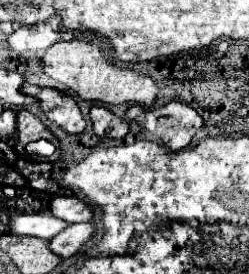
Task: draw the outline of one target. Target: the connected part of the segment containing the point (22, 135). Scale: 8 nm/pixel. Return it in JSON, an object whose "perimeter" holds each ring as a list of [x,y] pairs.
{"perimeter":[[[18,111],[18,123],[16,123],[16,139],[20,145],[26,145],[30,141],[38,141],[38,139],[48,139],[50,143],[54,143],[58,147],[58,139],[50,133],[50,129],[44,127],[44,123],[40,119],[36,119],[32,113],[28,111]]]}

